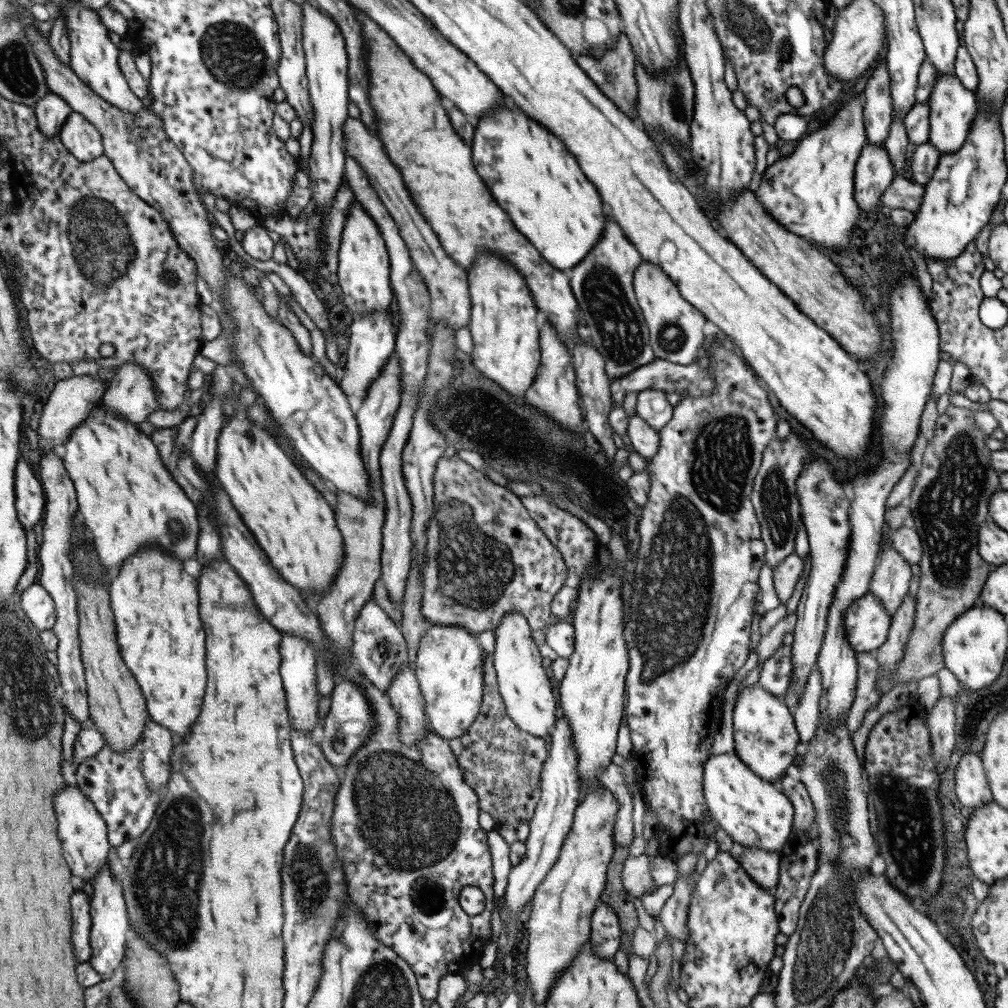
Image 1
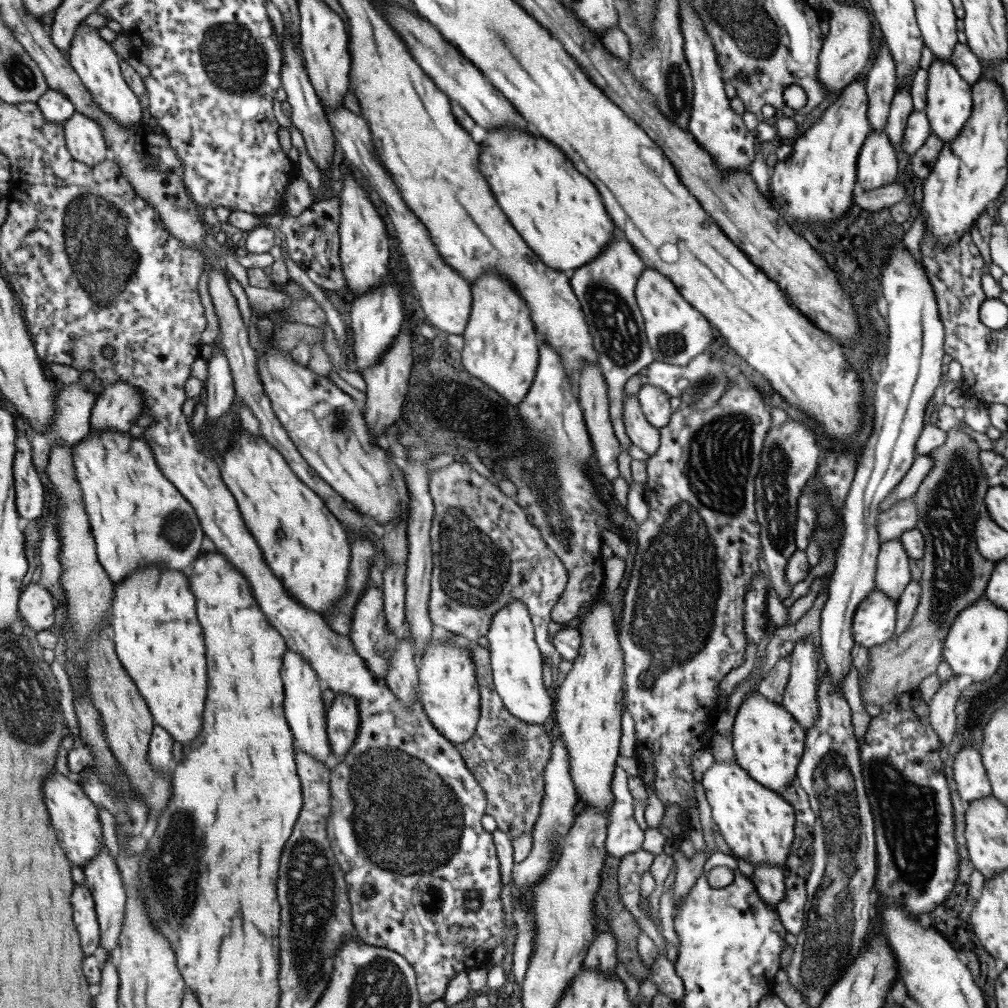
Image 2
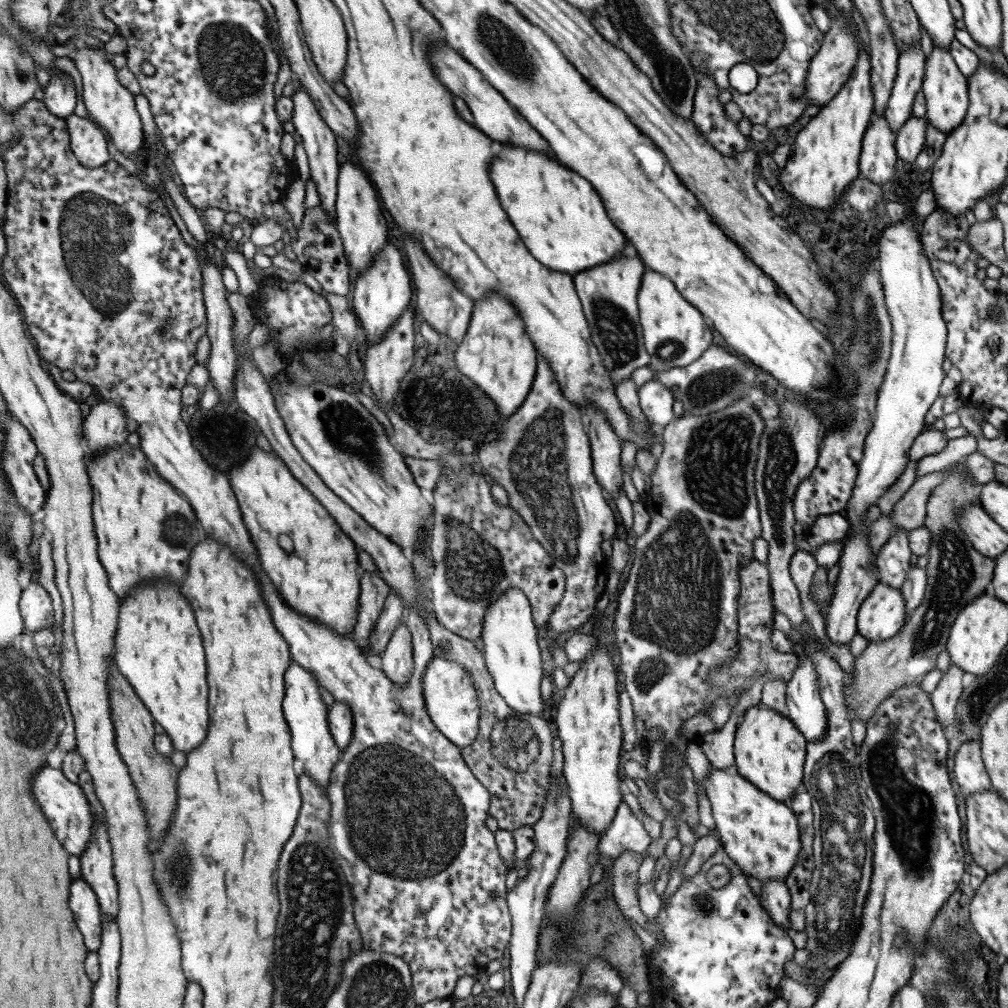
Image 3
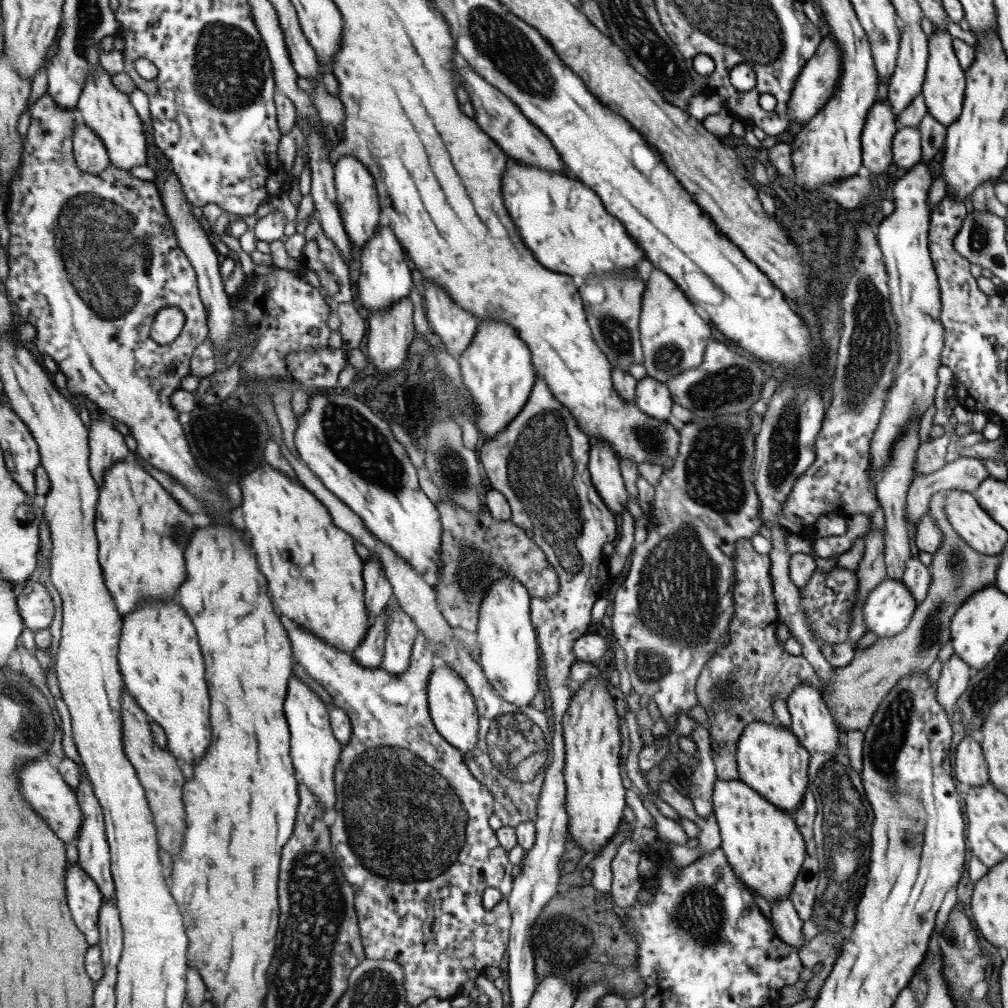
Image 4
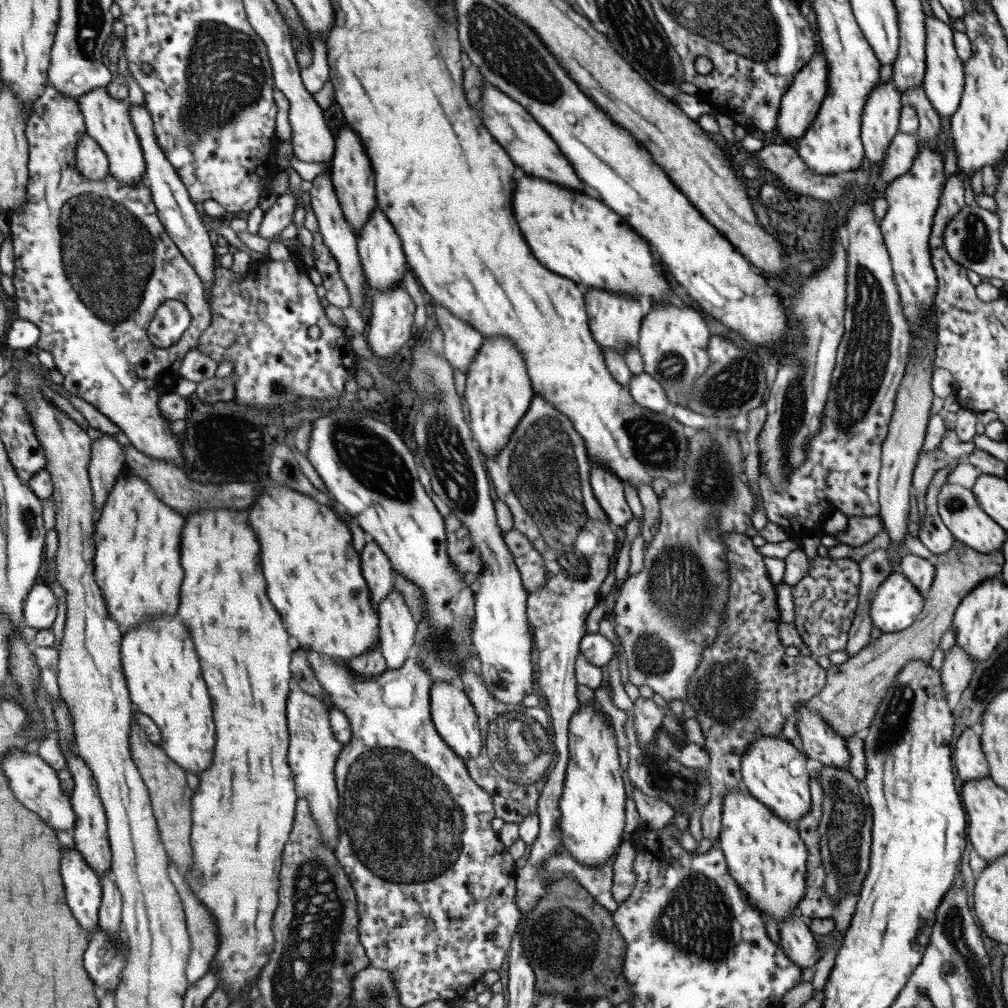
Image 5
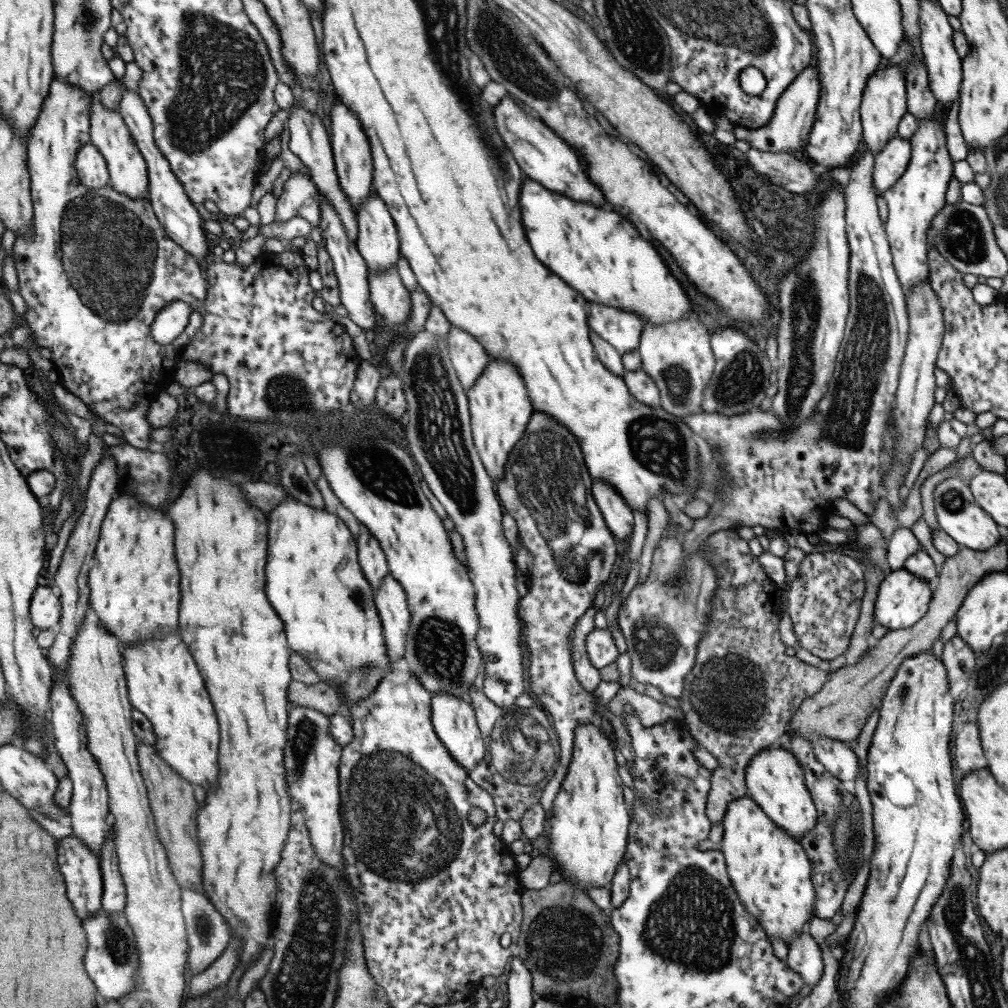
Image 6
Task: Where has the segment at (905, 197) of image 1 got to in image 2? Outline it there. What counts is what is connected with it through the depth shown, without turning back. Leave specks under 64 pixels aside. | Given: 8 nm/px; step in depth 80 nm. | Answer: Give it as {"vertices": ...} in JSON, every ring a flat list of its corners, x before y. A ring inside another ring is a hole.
{"vertices":[[896,181,868,192,859,188,856,182,852,192,852,202,863,210,889,208,901,201,905,203,905,191]]}

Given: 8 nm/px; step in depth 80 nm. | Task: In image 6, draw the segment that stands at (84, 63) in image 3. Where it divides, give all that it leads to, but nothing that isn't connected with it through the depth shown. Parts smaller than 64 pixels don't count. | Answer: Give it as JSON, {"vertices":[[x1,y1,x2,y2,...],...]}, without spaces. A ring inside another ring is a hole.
{"vertices":[[95,94,91,102,91,142,104,155,108,162,110,172,110,184,115,186,121,194,130,196,137,200,138,198,149,198,150,200,150,178,148,171,148,162,141,153,132,130,121,115,120,109,109,109,105,107,104,100]]}

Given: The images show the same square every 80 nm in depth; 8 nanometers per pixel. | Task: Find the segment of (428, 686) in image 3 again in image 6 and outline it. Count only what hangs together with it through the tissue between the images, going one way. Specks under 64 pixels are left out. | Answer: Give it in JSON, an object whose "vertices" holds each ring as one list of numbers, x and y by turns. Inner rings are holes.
{"vertices":[[449,692,433,693,430,696,430,723,437,738,443,743,451,758,467,773,482,760,487,745,483,742,471,704]]}

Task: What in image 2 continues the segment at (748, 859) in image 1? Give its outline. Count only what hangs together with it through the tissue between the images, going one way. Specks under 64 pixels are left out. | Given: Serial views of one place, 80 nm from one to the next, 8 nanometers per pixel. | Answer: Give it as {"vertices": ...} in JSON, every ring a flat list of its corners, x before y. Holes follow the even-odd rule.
{"vertices":[[756,864,753,866,751,882,759,898,775,909,777,903,783,898,785,889,783,882,784,871,779,866,770,864]]}

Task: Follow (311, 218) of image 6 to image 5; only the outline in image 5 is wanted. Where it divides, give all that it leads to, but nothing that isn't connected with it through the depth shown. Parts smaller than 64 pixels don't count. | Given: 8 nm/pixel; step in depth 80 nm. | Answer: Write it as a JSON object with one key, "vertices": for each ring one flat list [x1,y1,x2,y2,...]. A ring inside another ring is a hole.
{"vertices":[[290,189,278,196,276,202,264,214,258,234,265,239,281,234,281,230,293,223,297,202,300,202,298,196]]}

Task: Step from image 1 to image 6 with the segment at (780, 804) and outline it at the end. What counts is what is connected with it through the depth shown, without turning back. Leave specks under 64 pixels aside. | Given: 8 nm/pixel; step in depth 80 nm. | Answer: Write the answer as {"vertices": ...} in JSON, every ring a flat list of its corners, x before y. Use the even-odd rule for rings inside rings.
{"vertices":[[748,795,729,802,721,826,720,851,739,902,756,919,767,937,779,938,785,945,790,944,793,934,804,932,804,929,807,931,807,922,816,916,810,866,803,847,771,822]]}

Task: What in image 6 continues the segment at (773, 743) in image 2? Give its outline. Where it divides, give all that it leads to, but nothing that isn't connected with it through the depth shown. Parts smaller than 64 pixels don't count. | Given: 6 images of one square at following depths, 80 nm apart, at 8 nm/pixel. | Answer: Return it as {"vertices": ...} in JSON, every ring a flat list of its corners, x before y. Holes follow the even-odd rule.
{"vertices":[[767,746,753,755,745,767,744,783,748,796,760,806,765,816,795,840,801,839,815,826,817,813,809,791,804,785,800,763,785,747]]}

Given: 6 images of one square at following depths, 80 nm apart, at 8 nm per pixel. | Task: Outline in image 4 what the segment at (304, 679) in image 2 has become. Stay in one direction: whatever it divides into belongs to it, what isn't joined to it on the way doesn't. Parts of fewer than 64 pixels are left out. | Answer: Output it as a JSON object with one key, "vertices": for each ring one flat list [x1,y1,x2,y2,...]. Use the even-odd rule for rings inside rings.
{"vertices":[[293,677,290,679,284,709,292,731,291,753,296,772,301,774,302,783,320,798,324,810,331,819,337,804,336,770,337,765,340,764,344,746,337,740,334,733,329,708,303,680]]}

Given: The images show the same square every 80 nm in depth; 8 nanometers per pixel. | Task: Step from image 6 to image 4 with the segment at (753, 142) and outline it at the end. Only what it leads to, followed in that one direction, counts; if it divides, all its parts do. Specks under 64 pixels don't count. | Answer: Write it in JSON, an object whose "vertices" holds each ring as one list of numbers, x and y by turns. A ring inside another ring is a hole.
{"vertices":[[823,34,821,42,818,44,815,54,804,64,801,72,797,75,793,92,789,96,787,102,787,111,789,111,789,125,798,124,801,127,807,125,809,120,817,114,819,110,826,104,837,82,839,82,840,70,840,50,836,46,836,40,832,38,832,34]]}

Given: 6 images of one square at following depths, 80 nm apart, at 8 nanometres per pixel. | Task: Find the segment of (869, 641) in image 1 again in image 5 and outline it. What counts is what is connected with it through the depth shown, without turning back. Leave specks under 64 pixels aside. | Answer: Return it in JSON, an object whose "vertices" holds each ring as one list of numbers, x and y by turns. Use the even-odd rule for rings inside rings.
{"vertices":[[890,573,869,603,871,626,883,634,908,629,923,608,923,598,903,574]]}

